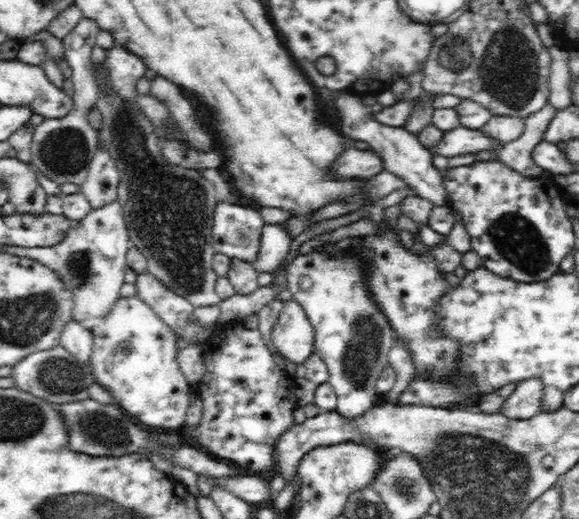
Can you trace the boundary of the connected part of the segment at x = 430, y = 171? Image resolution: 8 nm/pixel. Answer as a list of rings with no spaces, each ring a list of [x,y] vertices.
[[[339,89],[333,93],[335,99],[335,109],[341,115],[341,131],[353,141],[367,141],[370,147],[378,153],[384,163],[384,169],[389,173],[401,178],[406,187],[410,187],[417,196],[430,201],[434,207],[451,206],[451,198],[447,192],[442,170],[433,165],[433,154],[430,149],[421,145],[416,134],[412,134],[404,127],[389,127],[372,117],[371,110],[361,102],[361,95],[349,92],[347,89]]]

